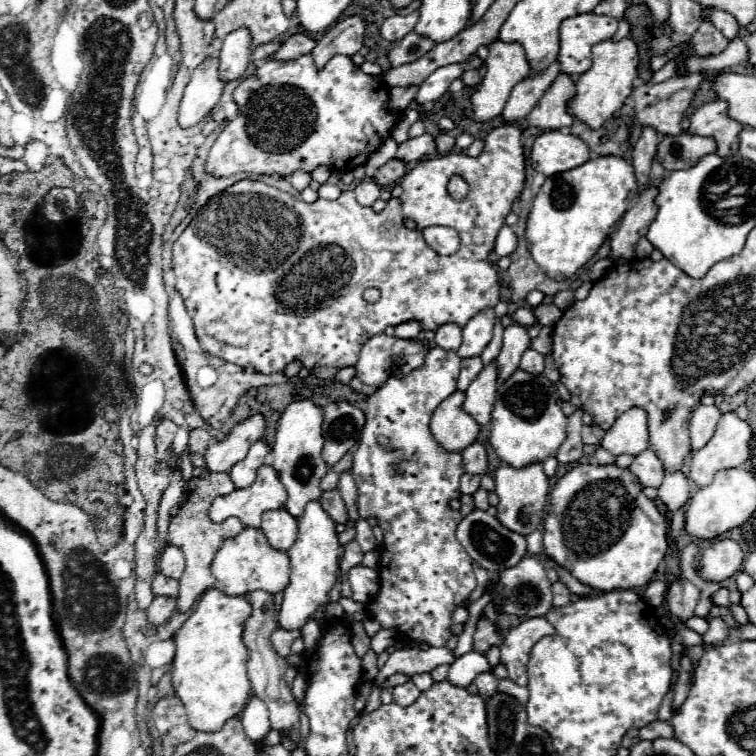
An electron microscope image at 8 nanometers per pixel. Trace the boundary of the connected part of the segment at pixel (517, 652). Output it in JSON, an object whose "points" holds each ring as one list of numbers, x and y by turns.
{"points":[[531,617,505,635,501,645,501,663,507,667,511,681,527,685,529,653,541,637,551,633,555,633,555,627,545,617]]}

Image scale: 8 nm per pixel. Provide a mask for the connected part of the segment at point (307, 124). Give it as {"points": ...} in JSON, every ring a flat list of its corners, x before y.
{"points":[[301,55,291,61,267,59,253,75,239,83,233,91,233,99,239,107,237,117,227,121,205,163,205,173,213,177,253,173,283,179,295,171,311,173,319,165,347,173,359,165,367,165,381,143,391,137,391,131,401,117,401,111,395,111,389,105,389,87,377,77,363,73,361,67,345,55,333,57,323,69,317,69,313,55]]}

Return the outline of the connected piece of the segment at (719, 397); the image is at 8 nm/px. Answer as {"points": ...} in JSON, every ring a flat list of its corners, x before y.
{"points":[[739,391,731,397,723,395,723,393,717,393,715,395,715,405,721,409,721,413,727,413,727,411,735,411,739,405,743,405,747,401,747,393,745,391]]}

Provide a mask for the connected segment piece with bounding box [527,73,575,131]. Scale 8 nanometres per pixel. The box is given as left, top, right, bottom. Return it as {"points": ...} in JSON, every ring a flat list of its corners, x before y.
{"points":[[559,73,547,93,541,97,541,101,531,109,527,117,529,123,543,131,571,127,575,123,575,117,567,113,567,97,571,97,571,93,575,93,575,83,569,75]]}

